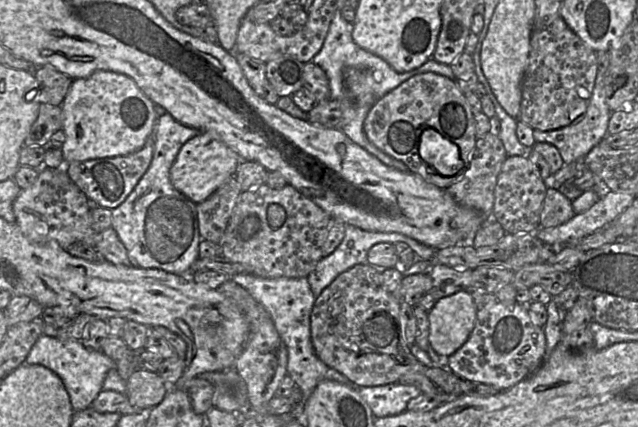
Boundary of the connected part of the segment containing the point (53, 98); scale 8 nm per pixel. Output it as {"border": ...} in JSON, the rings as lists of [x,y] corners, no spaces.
{"border":[[[52,66],[36,68],[34,76],[39,87],[31,102],[61,107],[73,80]]]}

